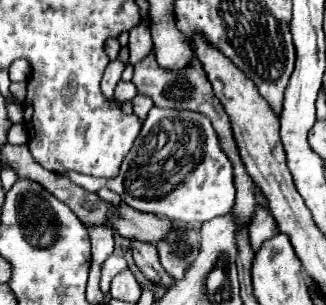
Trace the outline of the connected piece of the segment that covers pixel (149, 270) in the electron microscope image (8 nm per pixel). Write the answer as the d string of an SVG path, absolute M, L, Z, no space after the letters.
M132 240L132 252L134 252L134 262L140 268L140 272L150 278L156 284L164 284L166 288L172 284L172 278L162 270L162 264L158 260L158 252L152 244L142 244Z

